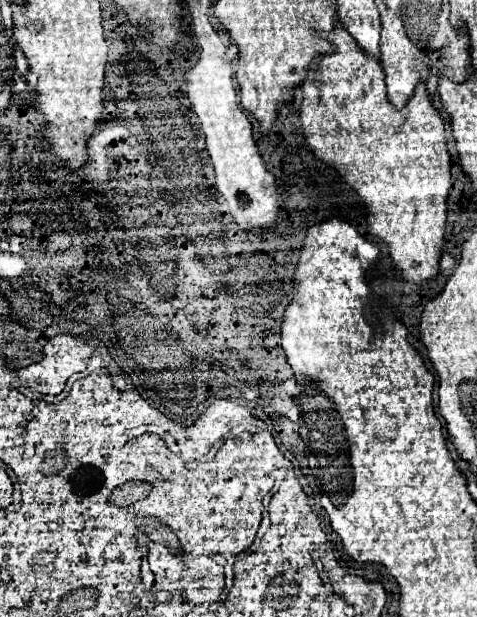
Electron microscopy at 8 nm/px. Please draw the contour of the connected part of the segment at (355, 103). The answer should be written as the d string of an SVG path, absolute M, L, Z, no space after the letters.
M337 25L331 33L319 31L319 35L335 43L337 51L333 55L319 57L317 69L309 71L309 77L301 87L301 127L309 151L323 163L331 165L341 179L359 193L369 211L369 233L387 243L395 271L413 285L431 283L439 273L447 227L447 197L451 189L451 157L447 153L445 121L433 107L423 83L417 85L415 95L403 109L395 109L387 101L381 65L367 57L341 25Z

